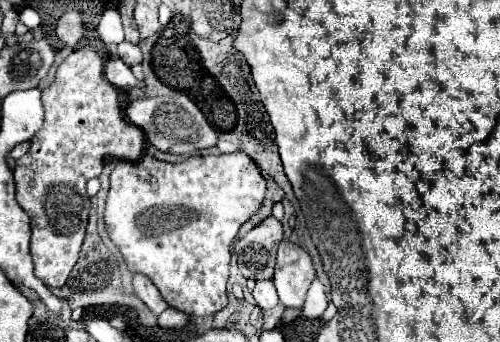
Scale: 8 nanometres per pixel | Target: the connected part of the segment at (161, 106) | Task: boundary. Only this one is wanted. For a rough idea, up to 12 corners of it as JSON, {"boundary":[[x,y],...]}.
{"boundary":[[184,94],[130,98],[126,118],[164,152],[219,155]]}

